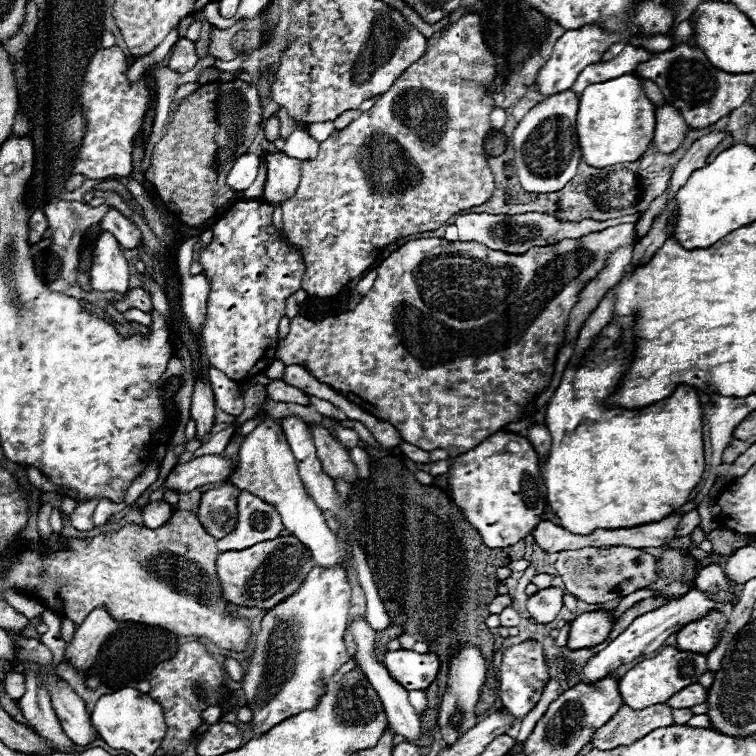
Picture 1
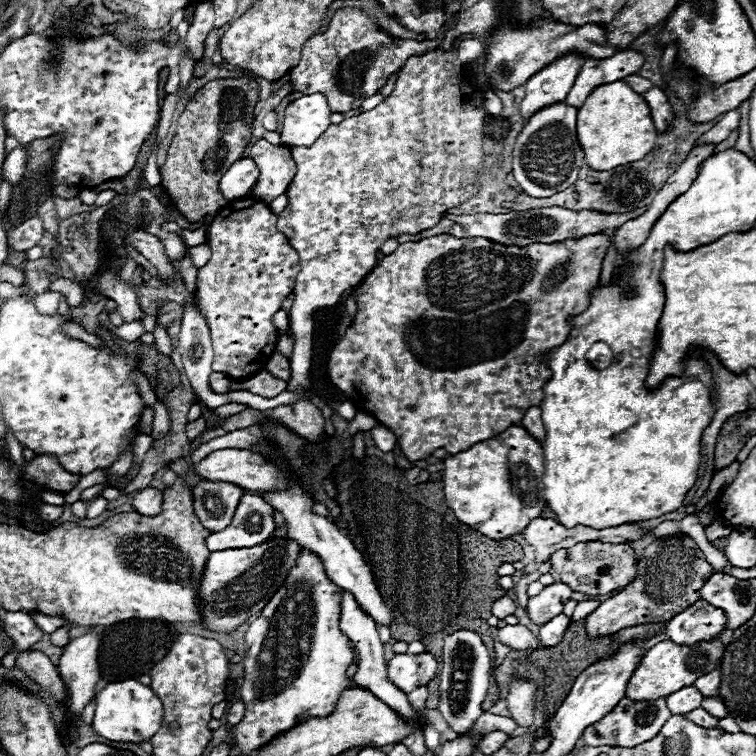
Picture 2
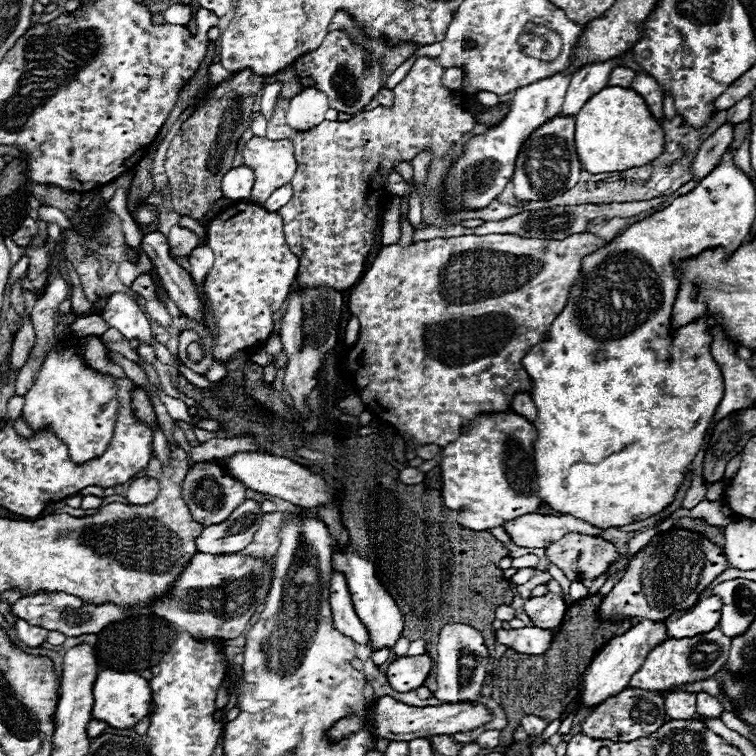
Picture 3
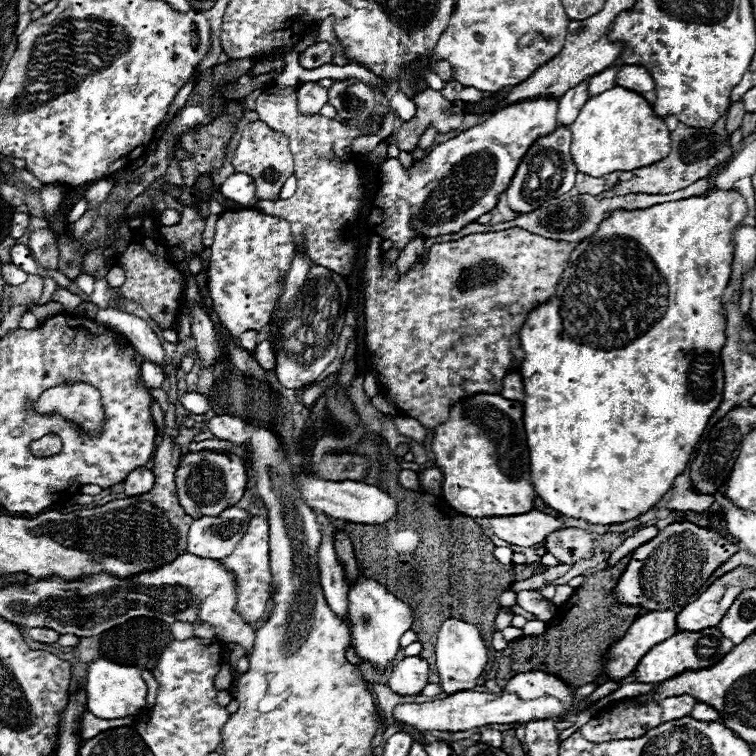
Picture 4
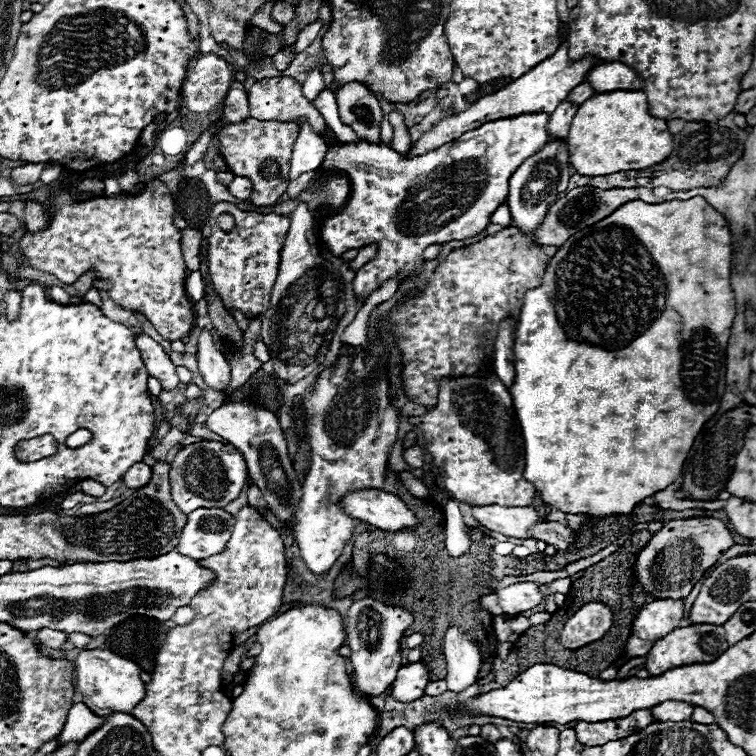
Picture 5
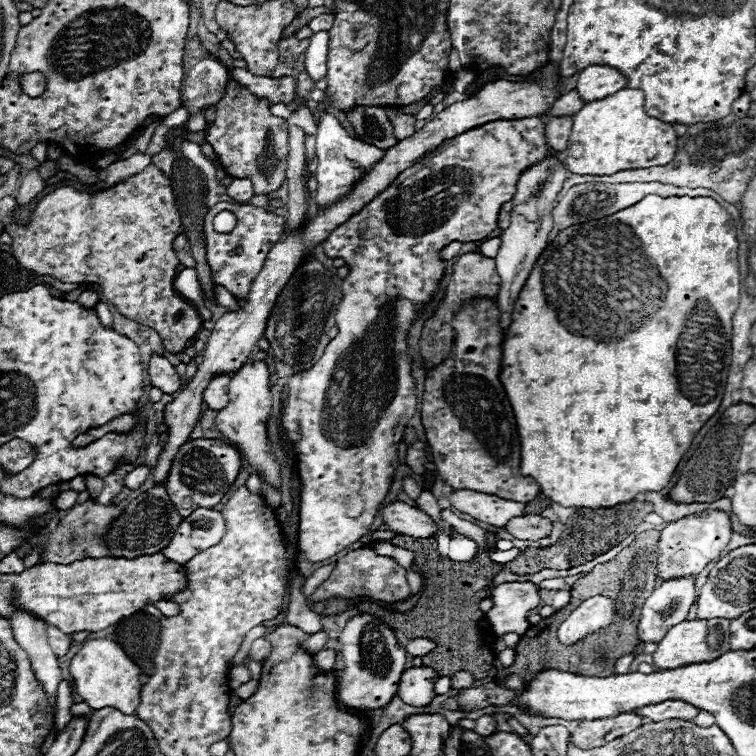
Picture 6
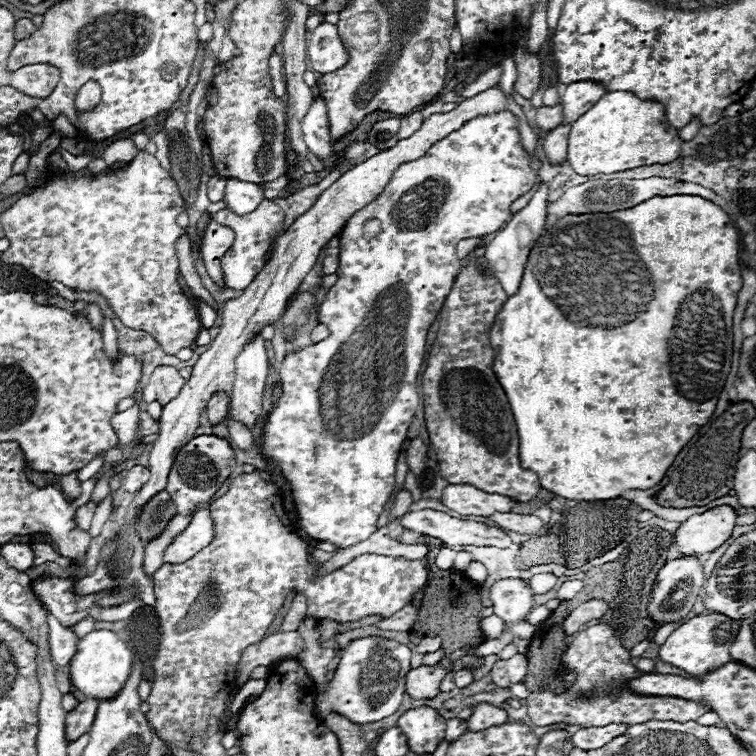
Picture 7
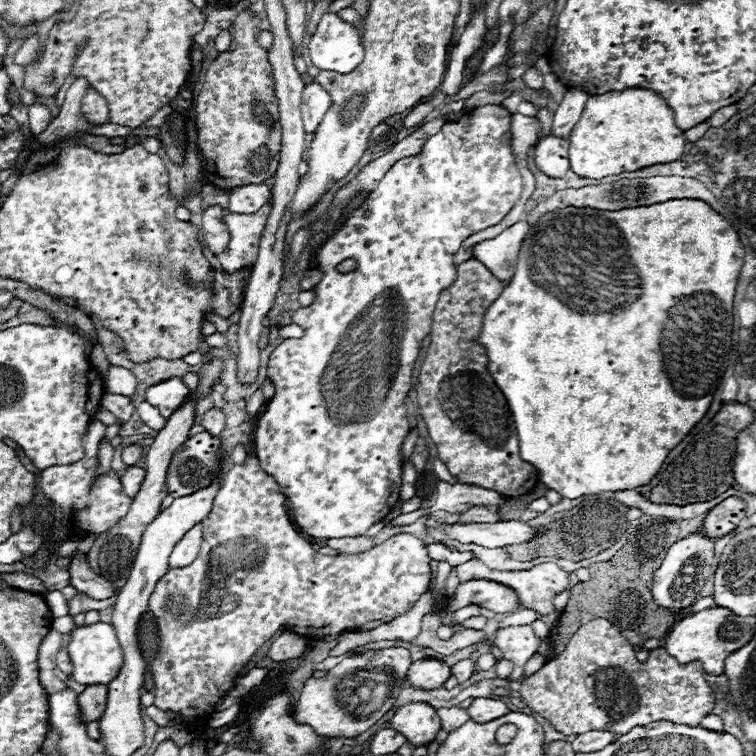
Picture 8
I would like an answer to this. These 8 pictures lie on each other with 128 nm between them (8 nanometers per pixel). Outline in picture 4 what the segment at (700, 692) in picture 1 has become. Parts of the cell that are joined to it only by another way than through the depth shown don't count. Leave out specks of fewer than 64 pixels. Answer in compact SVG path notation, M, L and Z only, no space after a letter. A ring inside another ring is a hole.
M690 694L666 698L664 702L660 702L660 706L662 706L662 718L668 722L668 720L678 720L678 718L690 716L694 704L696 704L696 700Z

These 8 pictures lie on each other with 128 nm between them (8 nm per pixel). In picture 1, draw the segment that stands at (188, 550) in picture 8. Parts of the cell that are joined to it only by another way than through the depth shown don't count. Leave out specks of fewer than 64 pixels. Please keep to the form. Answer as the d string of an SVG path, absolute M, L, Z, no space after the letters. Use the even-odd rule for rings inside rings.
M240 490L240 494L238 494L238 526L232 534L218 540L216 546L220 552L244 550L258 542L278 538L280 530L284 530L284 524L280 520L278 510L272 504L256 498L254 494Z

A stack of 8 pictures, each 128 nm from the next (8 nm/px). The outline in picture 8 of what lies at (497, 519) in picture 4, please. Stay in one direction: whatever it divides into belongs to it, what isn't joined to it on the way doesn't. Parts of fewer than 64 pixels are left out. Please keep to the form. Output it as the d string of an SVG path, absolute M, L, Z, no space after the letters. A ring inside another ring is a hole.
M438 484L438 500L434 504L434 510L446 510L450 514L458 514L464 510L470 510L472 506L484 506L484 508L500 508L506 502L502 494L496 494L494 490L484 490L474 484Z

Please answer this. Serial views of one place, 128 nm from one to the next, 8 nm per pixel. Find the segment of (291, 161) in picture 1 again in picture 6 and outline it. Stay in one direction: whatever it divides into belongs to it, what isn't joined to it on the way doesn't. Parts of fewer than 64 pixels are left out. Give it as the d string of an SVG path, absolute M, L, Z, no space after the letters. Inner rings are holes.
M230 80L226 94L216 104L216 120L208 130L208 144L214 148L224 170L234 178L252 178L256 194L272 194L286 180L288 168L288 124L270 114L268 100L254 98L238 82Z

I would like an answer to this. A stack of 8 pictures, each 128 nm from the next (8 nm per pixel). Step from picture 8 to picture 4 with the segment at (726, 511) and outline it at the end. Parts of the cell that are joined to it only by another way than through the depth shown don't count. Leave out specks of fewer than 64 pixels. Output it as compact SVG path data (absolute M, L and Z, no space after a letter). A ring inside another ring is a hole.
M674 522L662 528L656 538L644 542L632 552L630 562L616 584L616 602L640 606L650 612L680 610L694 594L704 588L714 570L736 552L738 546L724 540L712 528L700 528L692 522Z

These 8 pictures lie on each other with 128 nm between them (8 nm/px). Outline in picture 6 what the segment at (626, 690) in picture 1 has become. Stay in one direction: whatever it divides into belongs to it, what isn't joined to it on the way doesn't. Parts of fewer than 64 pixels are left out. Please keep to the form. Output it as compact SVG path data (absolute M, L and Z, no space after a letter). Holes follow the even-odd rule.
M712 618L712 620L686 620L682 624L676 624L666 632L666 636L658 642L656 652L652 654L654 666L658 670L668 670L668 668L678 668L678 666L688 666L688 664L698 664L698 662L710 662L722 656L724 652L730 650L728 642L728 630L730 630L730 620L726 618Z

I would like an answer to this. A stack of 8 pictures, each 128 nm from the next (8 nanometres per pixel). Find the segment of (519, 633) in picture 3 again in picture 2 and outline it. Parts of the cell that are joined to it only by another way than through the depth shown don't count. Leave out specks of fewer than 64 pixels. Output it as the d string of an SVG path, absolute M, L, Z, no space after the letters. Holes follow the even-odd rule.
M520 624L504 626L502 630L498 630L496 638L502 644L508 644L510 648L516 648L516 650L526 650L526 648L536 648L538 646L532 632L526 626L520 626Z

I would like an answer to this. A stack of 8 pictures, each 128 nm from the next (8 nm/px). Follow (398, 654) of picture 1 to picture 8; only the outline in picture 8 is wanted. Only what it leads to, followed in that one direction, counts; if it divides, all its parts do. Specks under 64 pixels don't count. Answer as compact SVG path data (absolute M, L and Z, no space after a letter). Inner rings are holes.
M428 658L428 660L416 660L412 662L408 674L406 674L406 680L408 680L408 686L410 688L416 688L416 690L436 690L436 688L442 688L444 682L450 678L452 670L446 662L442 660L434 660L434 658Z

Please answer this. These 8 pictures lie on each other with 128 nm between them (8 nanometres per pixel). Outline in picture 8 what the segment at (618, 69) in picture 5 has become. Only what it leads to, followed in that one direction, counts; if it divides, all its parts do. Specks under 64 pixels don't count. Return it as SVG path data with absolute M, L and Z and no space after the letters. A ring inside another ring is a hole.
M570 88L562 100L560 106L554 112L554 122L552 122L552 134L556 136L564 136L568 138L572 128L576 126L576 122L580 120L580 114L584 112L584 106L588 102L590 94L586 90L576 90Z

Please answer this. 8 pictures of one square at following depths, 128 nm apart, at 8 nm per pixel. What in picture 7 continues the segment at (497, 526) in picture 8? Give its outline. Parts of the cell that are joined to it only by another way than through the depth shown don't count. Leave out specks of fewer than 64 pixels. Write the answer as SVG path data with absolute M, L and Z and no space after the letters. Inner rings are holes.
M408 510L400 516L400 524L406 530L432 536L442 540L448 546L496 546L508 548L512 544L510 536L506 536L500 528L490 528L472 520L458 520L444 512L436 510Z

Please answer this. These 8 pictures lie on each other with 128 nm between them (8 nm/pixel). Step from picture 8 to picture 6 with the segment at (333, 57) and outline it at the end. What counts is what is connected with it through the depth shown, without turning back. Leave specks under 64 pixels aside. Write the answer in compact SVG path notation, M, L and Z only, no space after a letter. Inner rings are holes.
M316 32L312 38L310 38L310 46L306 48L306 60L304 60L304 66L306 66L306 72L308 76L318 82L326 76L326 62L328 62L328 42L330 42L330 36L328 32Z

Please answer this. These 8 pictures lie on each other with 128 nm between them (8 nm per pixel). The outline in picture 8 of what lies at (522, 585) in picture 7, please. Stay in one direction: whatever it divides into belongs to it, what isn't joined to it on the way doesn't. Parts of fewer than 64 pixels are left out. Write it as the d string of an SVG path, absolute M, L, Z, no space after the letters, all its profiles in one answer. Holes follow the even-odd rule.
M468 580L462 582L454 596L448 602L448 610L458 610L468 604L478 604L488 610L494 610L496 614L508 614L520 608L518 594L500 582L492 580Z

